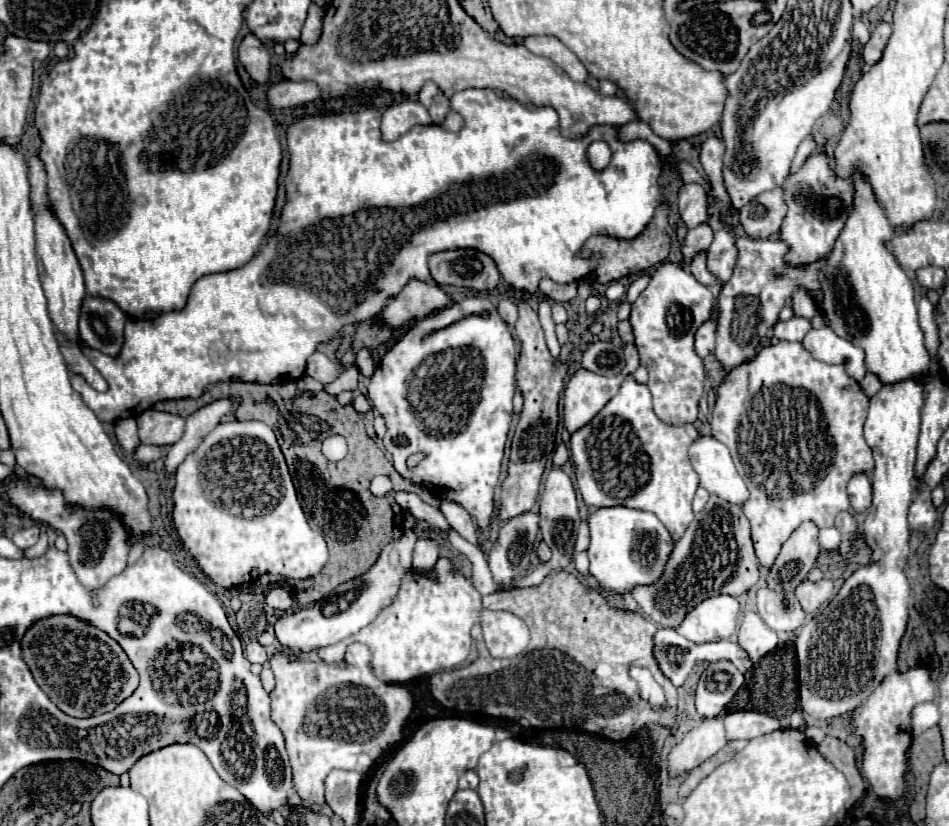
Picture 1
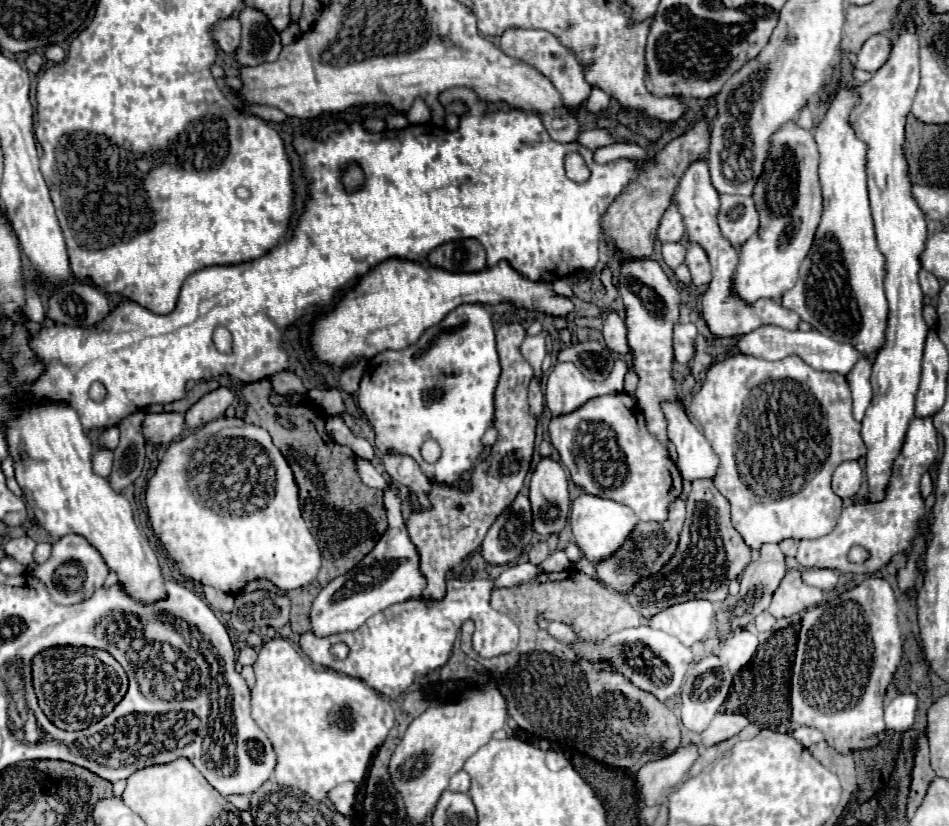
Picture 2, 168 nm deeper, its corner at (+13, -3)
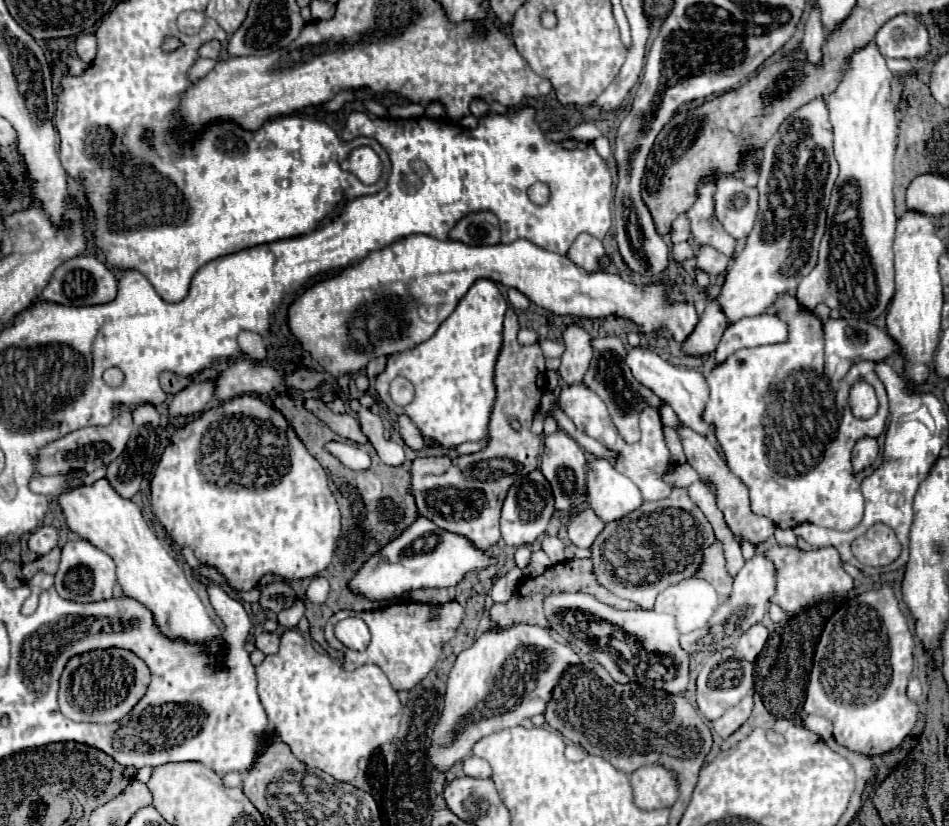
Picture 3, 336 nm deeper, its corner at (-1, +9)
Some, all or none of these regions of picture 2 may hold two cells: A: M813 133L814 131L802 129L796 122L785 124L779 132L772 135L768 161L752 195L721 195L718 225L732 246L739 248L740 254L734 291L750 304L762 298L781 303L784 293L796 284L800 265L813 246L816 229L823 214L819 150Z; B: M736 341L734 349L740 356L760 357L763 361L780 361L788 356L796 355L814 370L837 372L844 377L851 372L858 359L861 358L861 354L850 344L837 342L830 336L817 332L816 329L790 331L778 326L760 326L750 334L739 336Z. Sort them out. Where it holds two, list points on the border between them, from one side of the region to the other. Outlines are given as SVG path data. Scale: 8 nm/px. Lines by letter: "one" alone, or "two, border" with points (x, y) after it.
A: two, border (751, 195), (755, 207), (759, 211), (759, 226), (755, 234), (739, 248)
B: one

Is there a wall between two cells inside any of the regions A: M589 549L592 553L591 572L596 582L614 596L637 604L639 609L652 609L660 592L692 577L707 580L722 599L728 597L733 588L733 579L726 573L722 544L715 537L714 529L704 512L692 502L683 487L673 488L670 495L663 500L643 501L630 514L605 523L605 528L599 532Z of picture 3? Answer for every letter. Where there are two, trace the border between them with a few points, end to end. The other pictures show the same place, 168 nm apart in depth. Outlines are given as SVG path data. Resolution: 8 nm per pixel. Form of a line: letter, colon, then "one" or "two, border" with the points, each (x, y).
A: two, border (717, 541), (703, 551), (702, 563), (694, 574), (695, 576)

